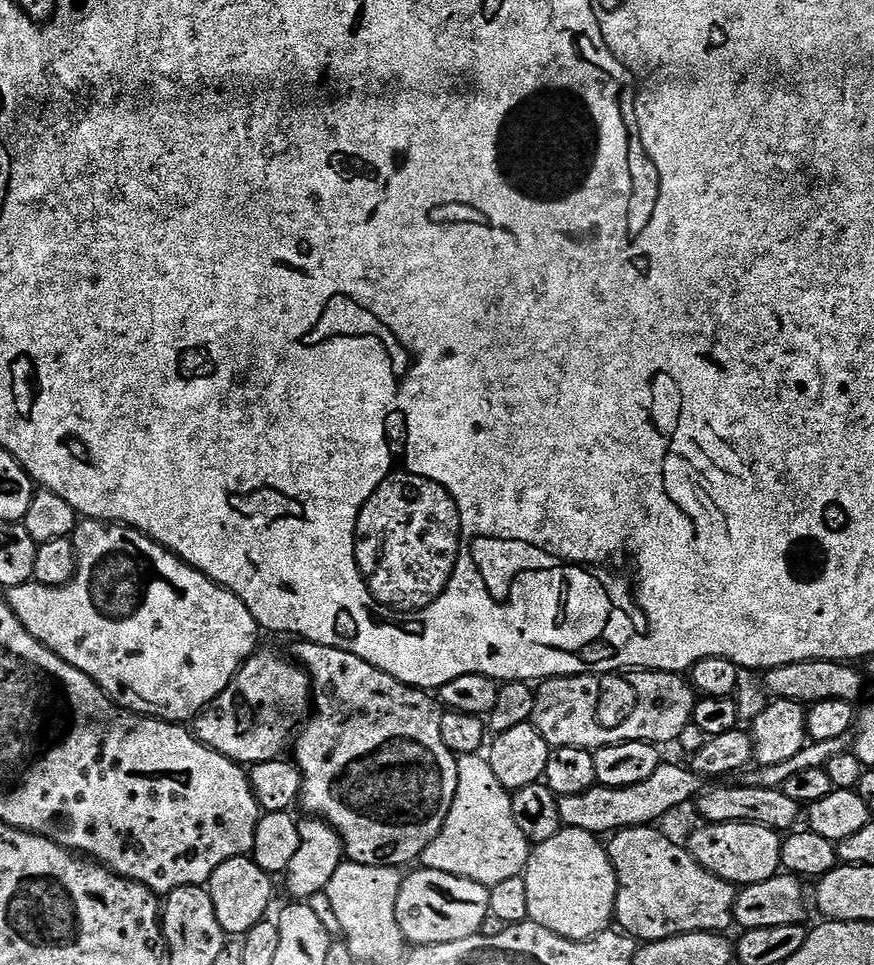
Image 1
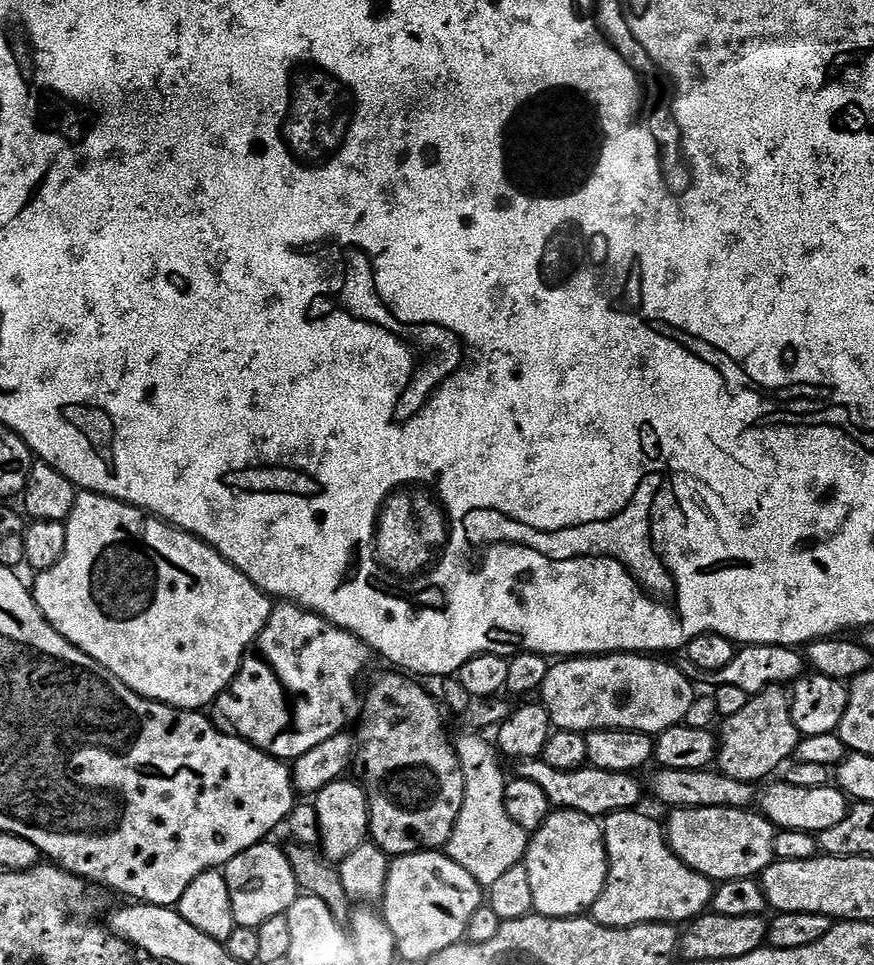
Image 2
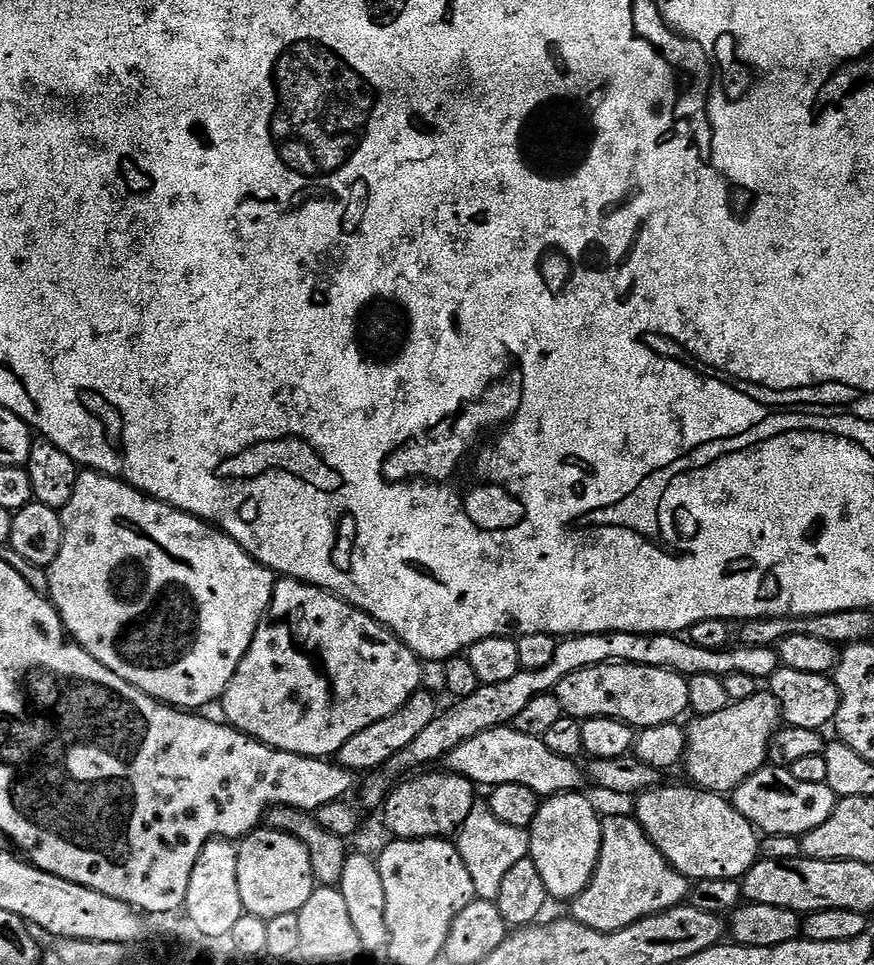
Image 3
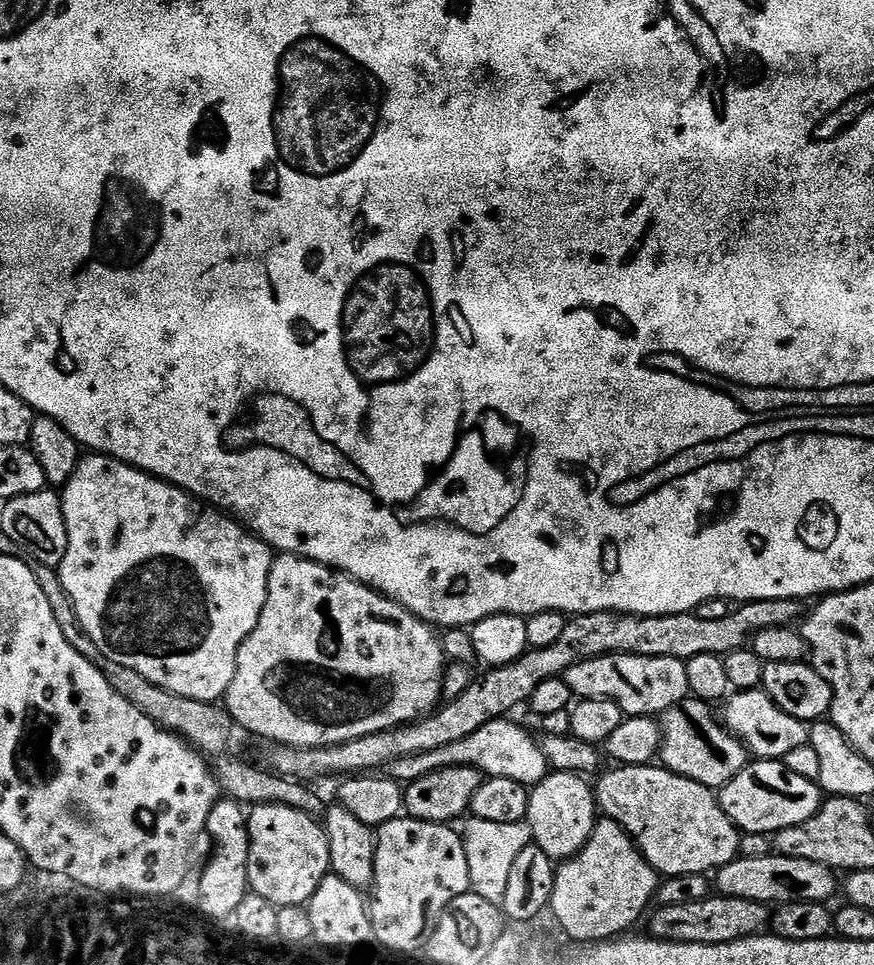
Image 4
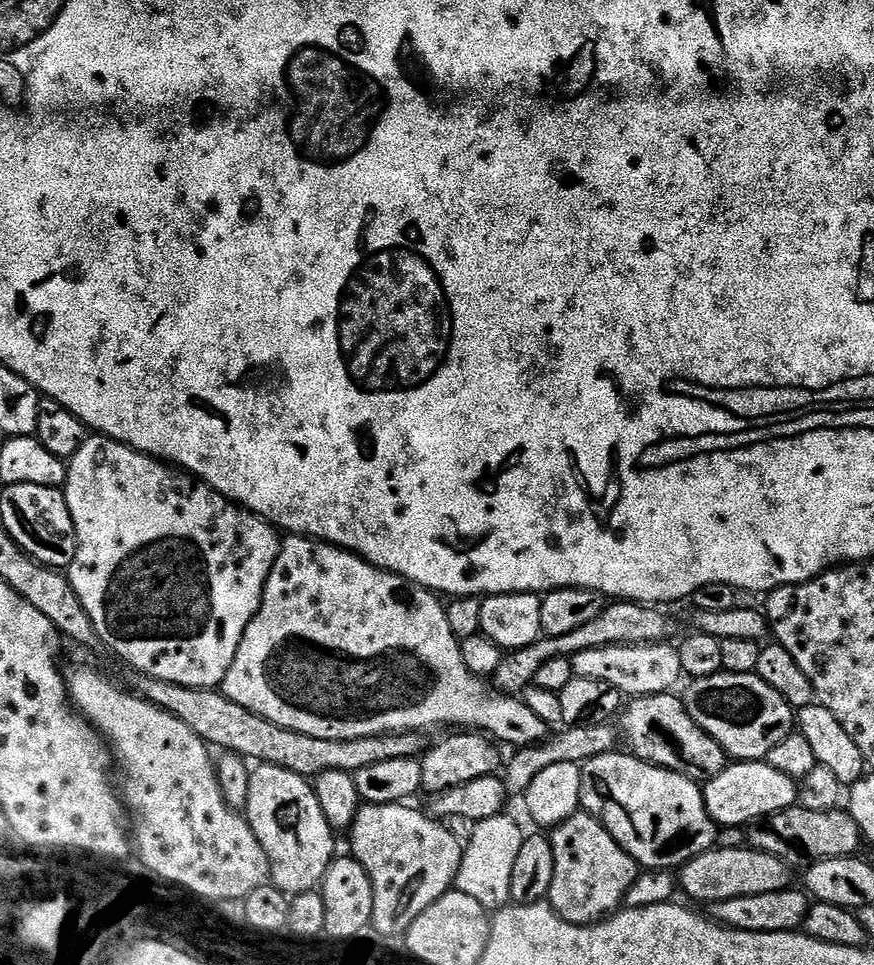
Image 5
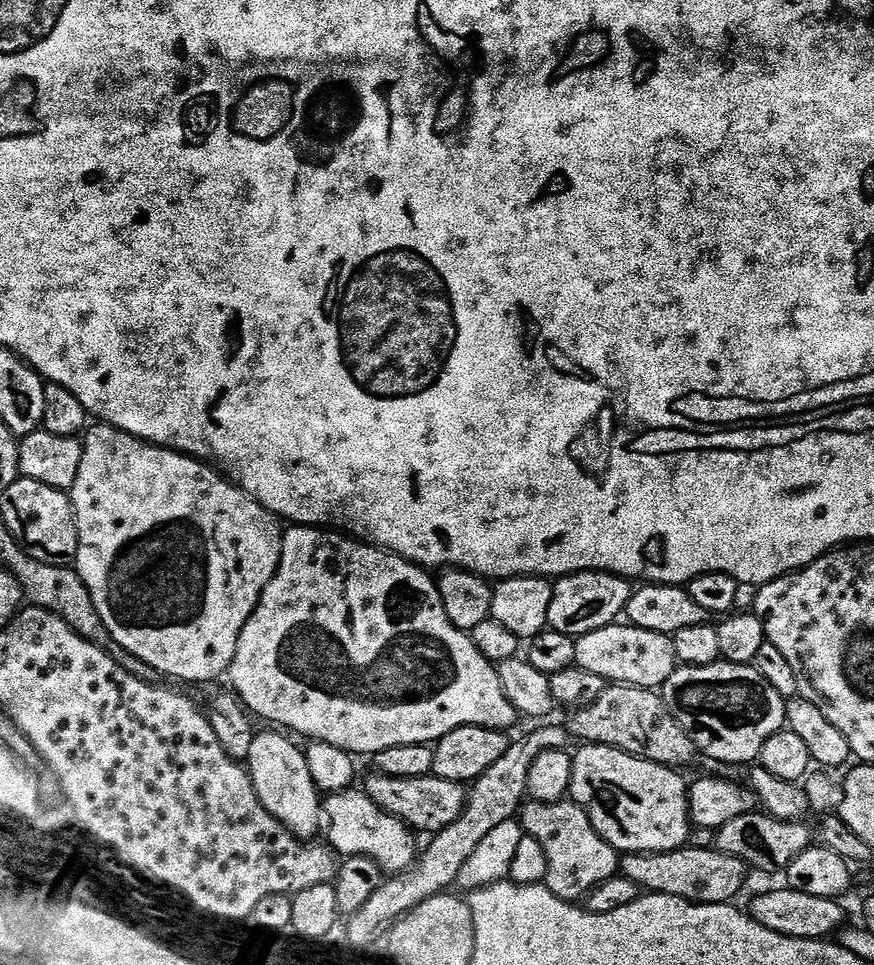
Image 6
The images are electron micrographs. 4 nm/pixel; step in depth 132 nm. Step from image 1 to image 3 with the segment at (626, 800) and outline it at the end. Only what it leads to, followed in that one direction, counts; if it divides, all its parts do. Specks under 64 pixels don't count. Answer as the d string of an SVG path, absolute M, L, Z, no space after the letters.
M505 726L486 730L458 746L446 757L446 768L457 776L464 776L473 785L495 786L514 782L518 786L530 786L541 798L561 796L564 792L580 792L586 784L586 772L576 765L570 756L553 754L543 739L530 734L522 734L515 726Z

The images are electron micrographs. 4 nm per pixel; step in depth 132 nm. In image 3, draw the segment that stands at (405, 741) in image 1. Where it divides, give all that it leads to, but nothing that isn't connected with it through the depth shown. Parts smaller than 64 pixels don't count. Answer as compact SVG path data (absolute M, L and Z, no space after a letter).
M432 770L413 775L400 782L405 782L405 784L397 783L389 791L388 799L382 805L384 824L393 832L391 835L397 840L430 840L451 837L464 825L470 810L477 807L477 789L471 780L447 770L430 771Z

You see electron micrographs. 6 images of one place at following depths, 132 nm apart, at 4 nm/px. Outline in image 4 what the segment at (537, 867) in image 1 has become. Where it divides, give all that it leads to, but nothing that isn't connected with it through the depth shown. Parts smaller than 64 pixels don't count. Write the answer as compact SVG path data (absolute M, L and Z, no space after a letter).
M549 771L542 782L538 782L532 789L528 798L528 818L526 823L532 831L532 838L539 848L544 850L553 862L563 862L572 856L577 856L586 846L590 834L594 830L598 819L598 805L596 793L591 783L587 784L583 775L575 772Z

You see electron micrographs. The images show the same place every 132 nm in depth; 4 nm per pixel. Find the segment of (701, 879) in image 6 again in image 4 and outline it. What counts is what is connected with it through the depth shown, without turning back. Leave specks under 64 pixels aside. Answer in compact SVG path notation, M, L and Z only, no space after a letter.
M779 854L766 858L740 856L715 873L714 888L721 896L746 898L769 906L777 902L789 904L791 900L823 904L831 901L831 896L838 892L838 876L833 869L818 862L806 862L802 858L790 858Z

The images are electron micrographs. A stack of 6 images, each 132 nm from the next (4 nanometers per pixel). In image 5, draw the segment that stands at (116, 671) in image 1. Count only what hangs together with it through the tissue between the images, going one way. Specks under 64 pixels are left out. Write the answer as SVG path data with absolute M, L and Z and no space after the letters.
M89 435L84 445L72 455L71 460L67 461L66 467L68 479L64 481L62 491L76 531L76 553L72 559L72 565L66 570L66 575L78 602L88 615L92 629L96 631L97 641L101 645L104 643L114 655L121 656L127 667L135 668L138 672L145 672L156 680L187 688L209 690L223 685L226 674L234 662L234 654L238 654L238 646L242 642L244 632L258 614L268 575L280 553L282 540L277 529L261 516L255 516L247 508L233 504L232 501L213 490L209 484L193 479L187 472L177 470L154 456L146 456L142 452L136 452L130 446L119 444L117 440L112 440L109 436Z

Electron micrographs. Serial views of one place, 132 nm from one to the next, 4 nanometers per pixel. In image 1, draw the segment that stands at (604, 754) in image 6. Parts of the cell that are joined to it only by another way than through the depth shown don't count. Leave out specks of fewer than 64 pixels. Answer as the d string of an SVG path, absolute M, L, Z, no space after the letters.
M705 823L689 840L686 847L706 870L710 870L727 884L743 886L754 882L766 882L781 871L779 831L758 824L709 824Z

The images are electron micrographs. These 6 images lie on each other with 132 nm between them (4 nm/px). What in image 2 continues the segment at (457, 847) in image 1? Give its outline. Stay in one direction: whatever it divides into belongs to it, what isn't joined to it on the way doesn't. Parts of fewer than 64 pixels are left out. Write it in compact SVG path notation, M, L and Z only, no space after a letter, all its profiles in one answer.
M468 735L472 736L455 737L454 740L456 756L464 775L464 797L458 822L446 845L446 855L458 862L458 866L462 866L462 870L466 870L466 874L470 874L470 878L474 878L481 889L487 890L491 884L498 882L501 874L506 874L506 870L523 861L528 853L530 834L522 830L522 826L510 822L510 814L506 814L506 775L500 765L502 760L497 749L480 737L483 735Z

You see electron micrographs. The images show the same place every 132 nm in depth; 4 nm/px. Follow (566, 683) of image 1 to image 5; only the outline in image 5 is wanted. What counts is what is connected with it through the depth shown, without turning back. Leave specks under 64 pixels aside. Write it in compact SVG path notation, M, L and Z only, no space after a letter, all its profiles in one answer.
M671 643L635 644L621 648L599 648L582 650L571 657L573 677L594 678L598 682L610 682L628 698L657 696L659 692L671 693L672 688L682 680L680 653Z

